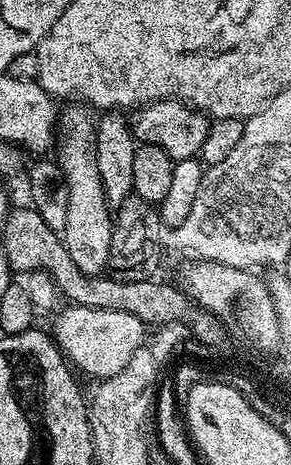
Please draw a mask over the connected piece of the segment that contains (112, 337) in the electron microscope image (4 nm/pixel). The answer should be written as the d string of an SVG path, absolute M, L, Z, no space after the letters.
M68 305L65 308L65 311L57 317L56 324L50 328L54 342L60 348L65 360L77 372L85 371L86 374L93 375L93 380L114 377L114 373L118 373L118 369L122 369L122 365L126 365L126 361L134 357L137 349L145 346L146 324L130 313L75 305Z

